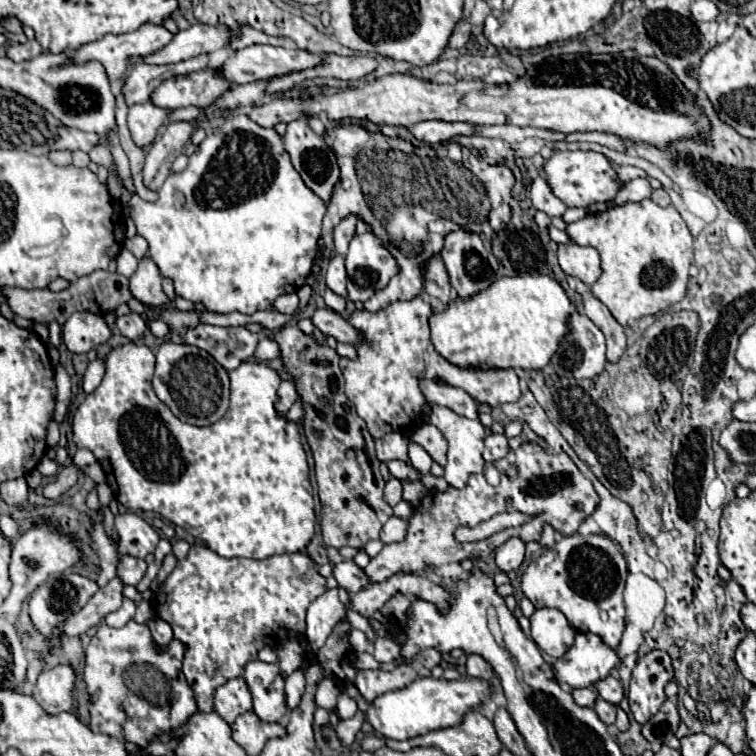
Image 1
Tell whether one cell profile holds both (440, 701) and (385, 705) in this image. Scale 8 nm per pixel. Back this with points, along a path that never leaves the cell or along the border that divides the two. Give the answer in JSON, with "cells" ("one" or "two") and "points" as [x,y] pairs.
{"cells":"one","points":[[438,713]]}

